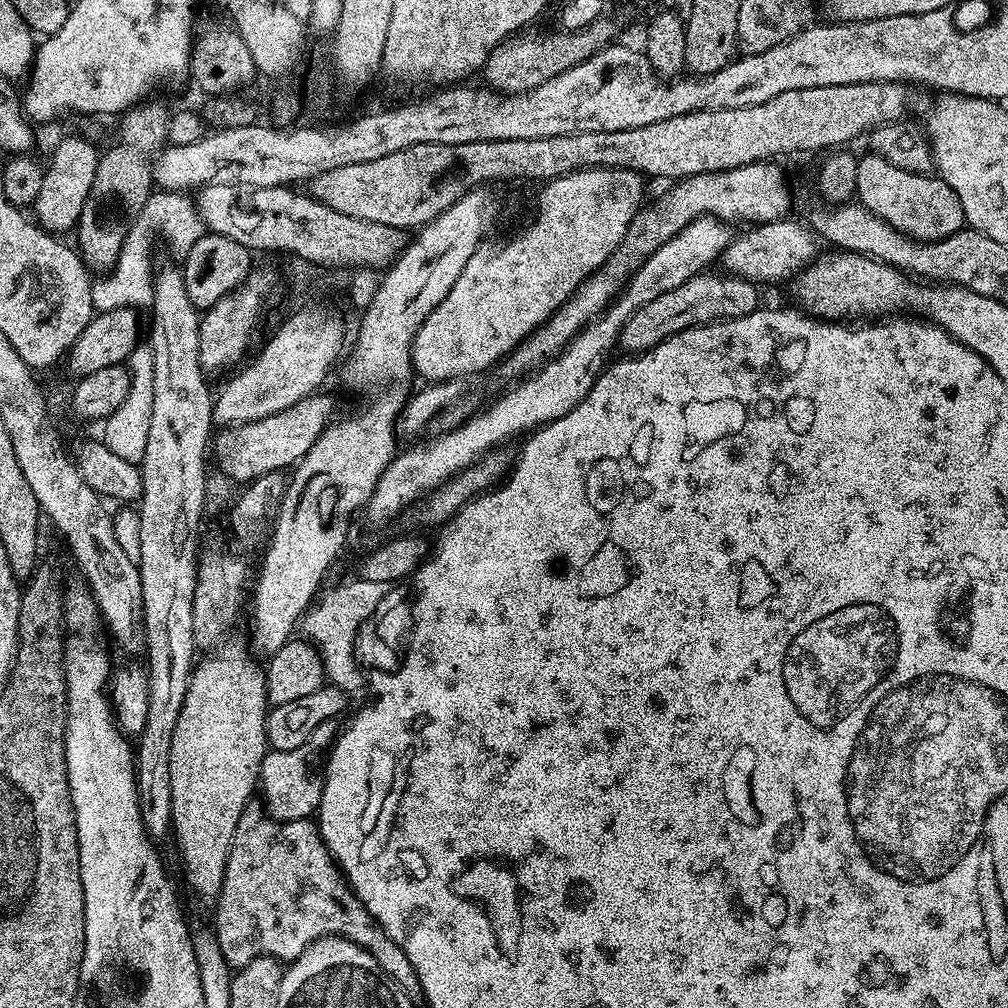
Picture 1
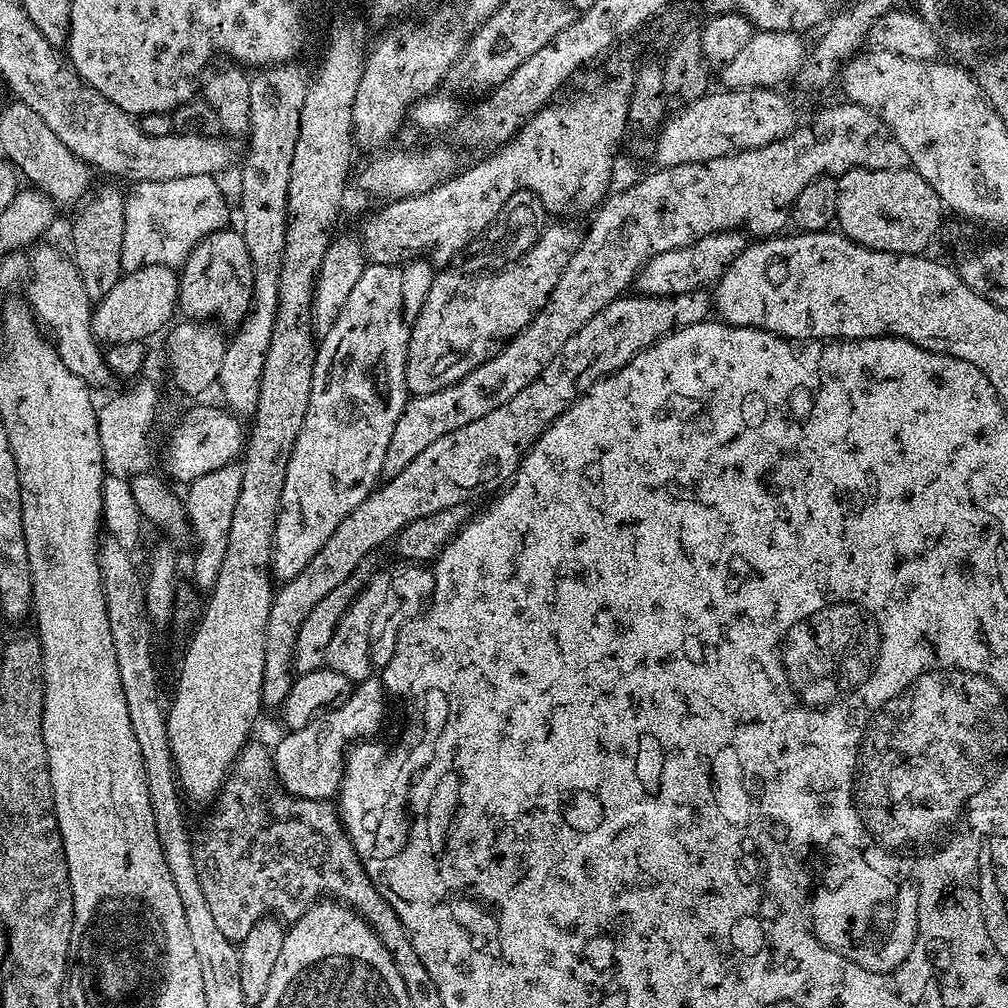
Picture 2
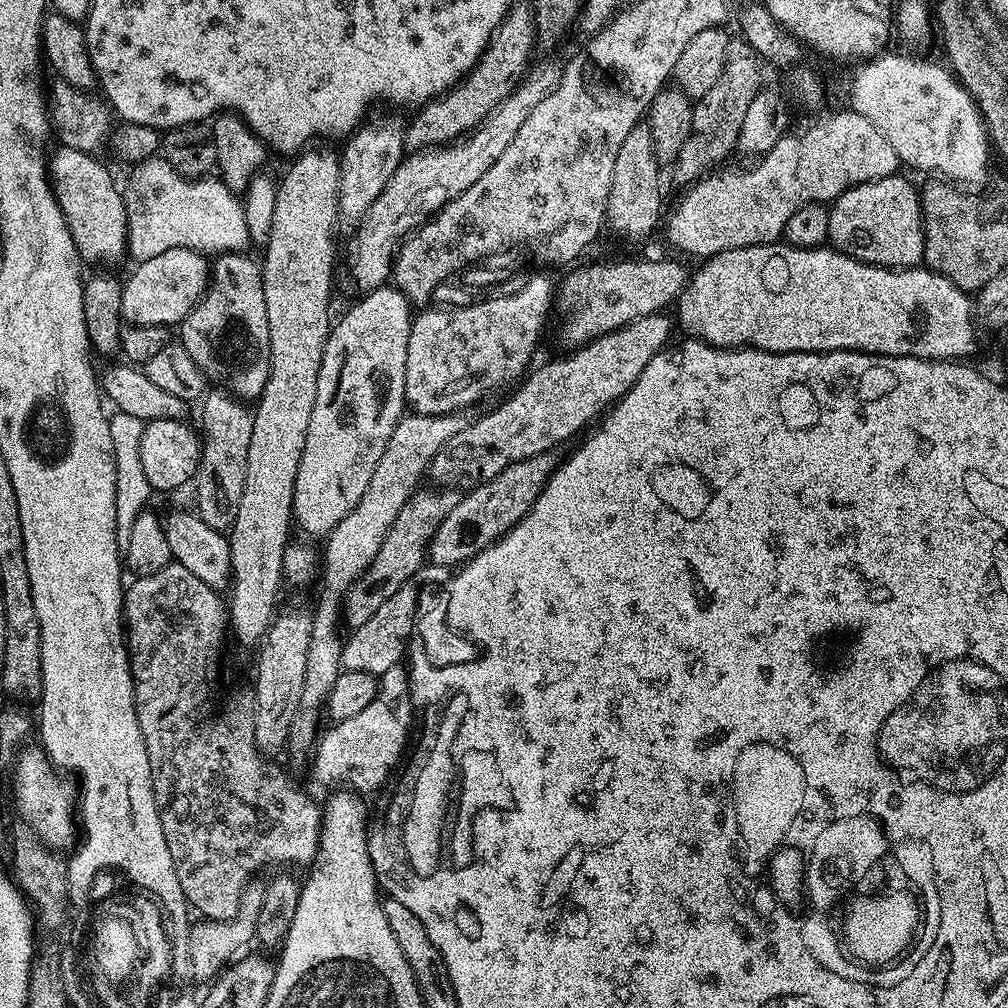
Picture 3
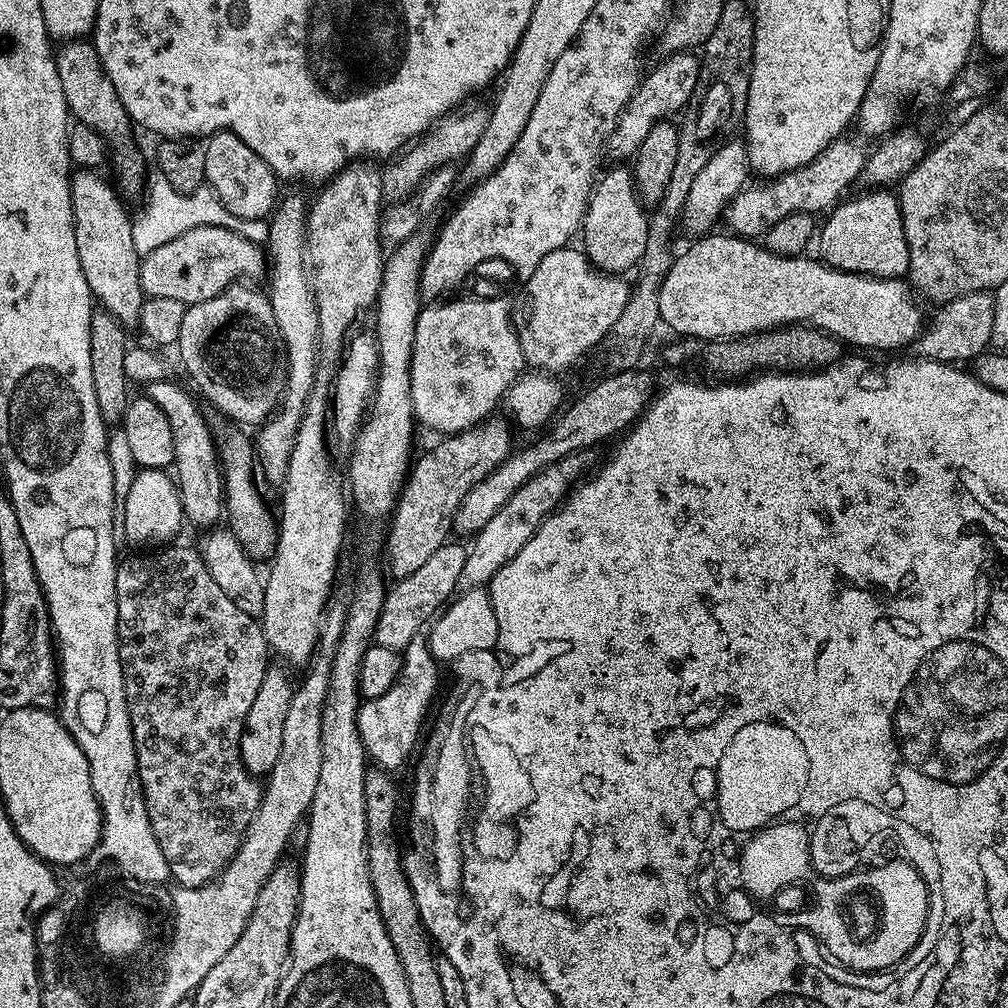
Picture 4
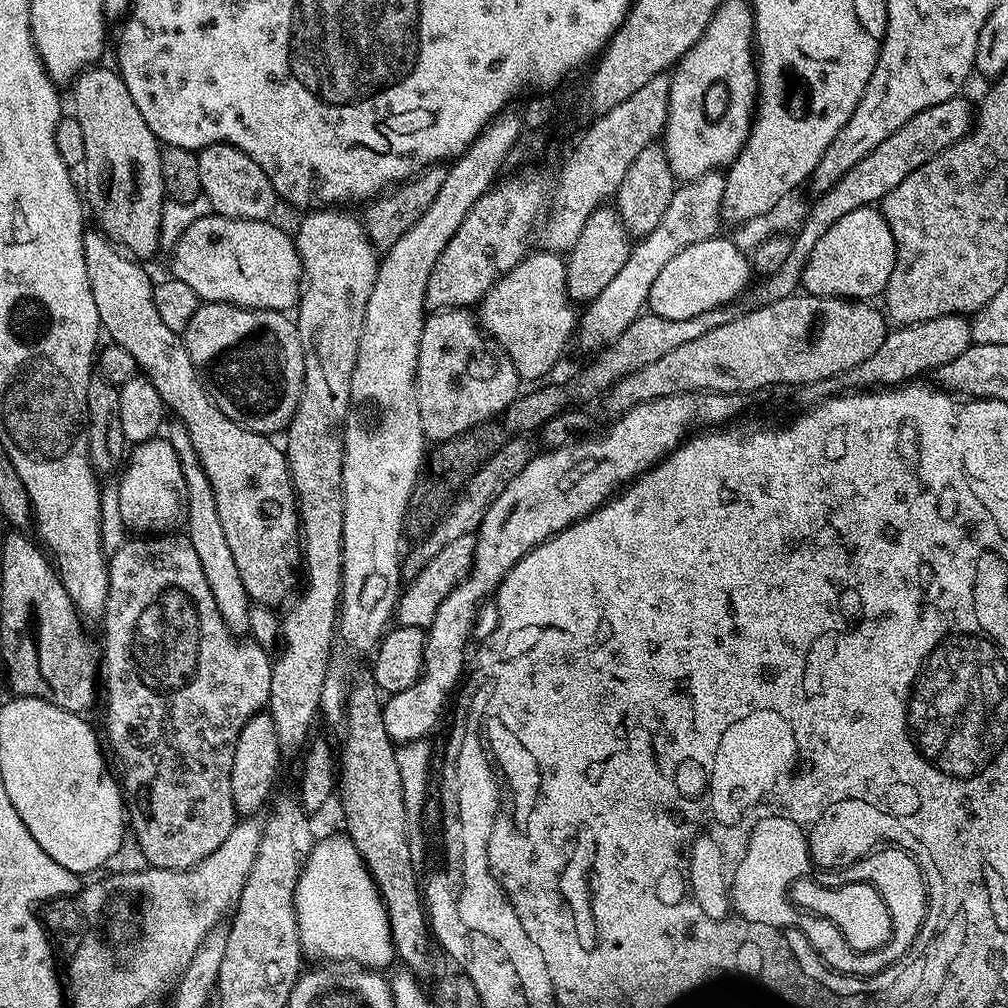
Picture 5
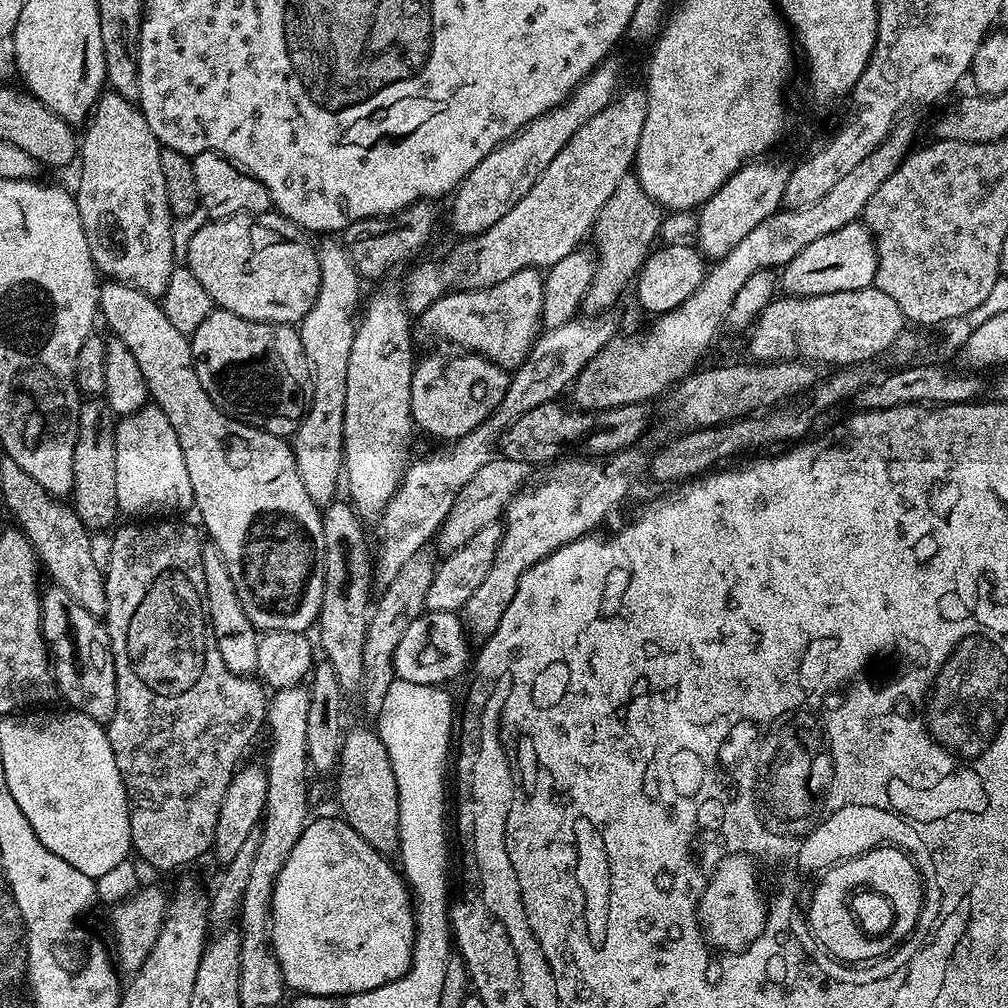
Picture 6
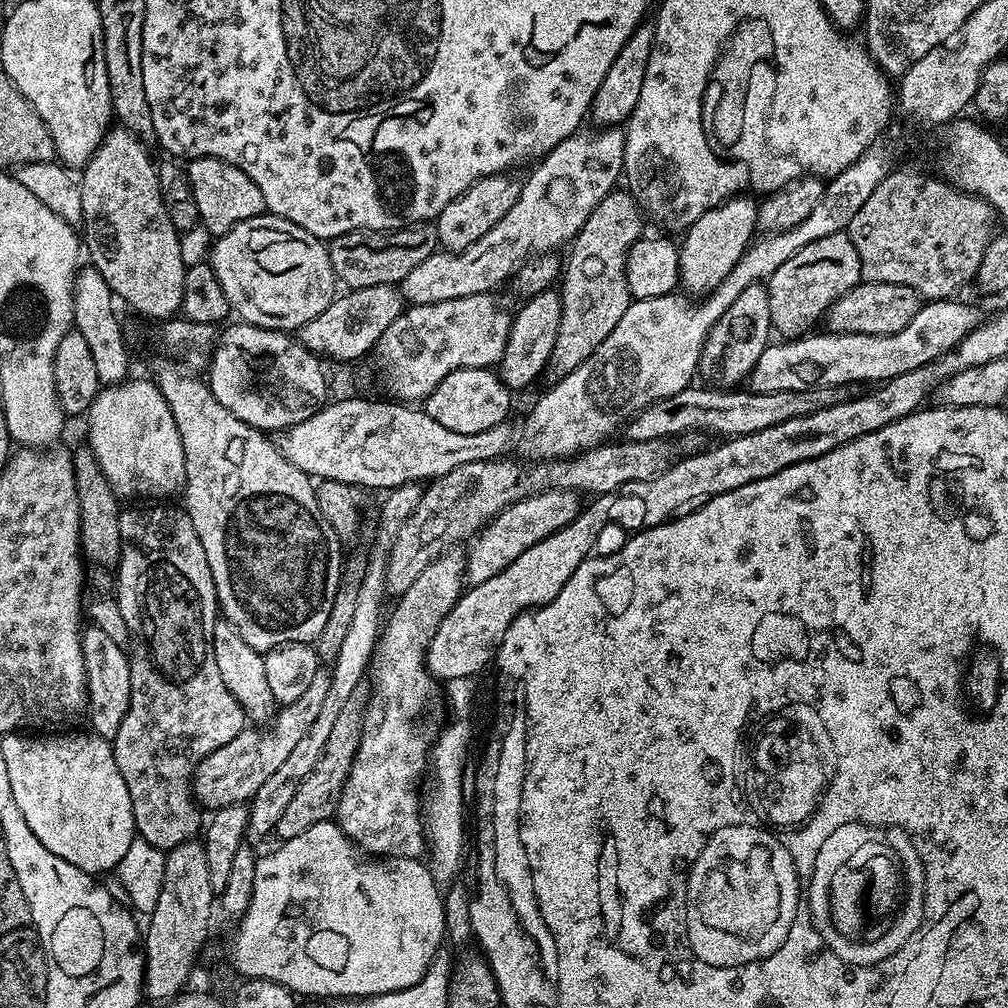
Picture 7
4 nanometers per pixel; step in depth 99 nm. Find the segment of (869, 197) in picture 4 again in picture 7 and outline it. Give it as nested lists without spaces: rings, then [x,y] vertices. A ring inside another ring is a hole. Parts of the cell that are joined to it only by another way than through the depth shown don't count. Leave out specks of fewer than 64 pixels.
[[[847,232],[830,234],[830,238],[818,238],[818,242],[802,246],[794,258],[782,262],[782,266],[774,270],[766,283],[773,329],[781,332],[781,337],[799,338],[811,333],[817,327],[815,324],[827,317],[829,308],[839,296],[861,283],[858,250],[854,250],[854,242],[850,242]]]

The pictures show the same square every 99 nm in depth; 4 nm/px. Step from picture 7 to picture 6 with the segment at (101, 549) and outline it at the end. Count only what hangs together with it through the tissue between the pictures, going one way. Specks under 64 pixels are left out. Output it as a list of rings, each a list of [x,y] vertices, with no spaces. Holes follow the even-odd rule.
[[[88,398],[81,403],[78,442],[74,446],[74,482],[70,493],[70,504],[89,530],[111,529],[117,523],[116,516],[118,517],[120,512],[116,469],[117,423],[117,417],[107,400]]]

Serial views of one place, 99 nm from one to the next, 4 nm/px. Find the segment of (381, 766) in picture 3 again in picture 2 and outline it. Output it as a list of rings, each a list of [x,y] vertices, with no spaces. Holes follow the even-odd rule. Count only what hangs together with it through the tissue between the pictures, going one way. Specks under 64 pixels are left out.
[[[373,674],[357,683],[342,706],[321,712],[302,730],[288,730],[274,747],[276,777],[292,796],[307,800],[332,800],[340,791],[344,762],[350,742],[364,742],[384,724],[386,689],[379,675]]]

